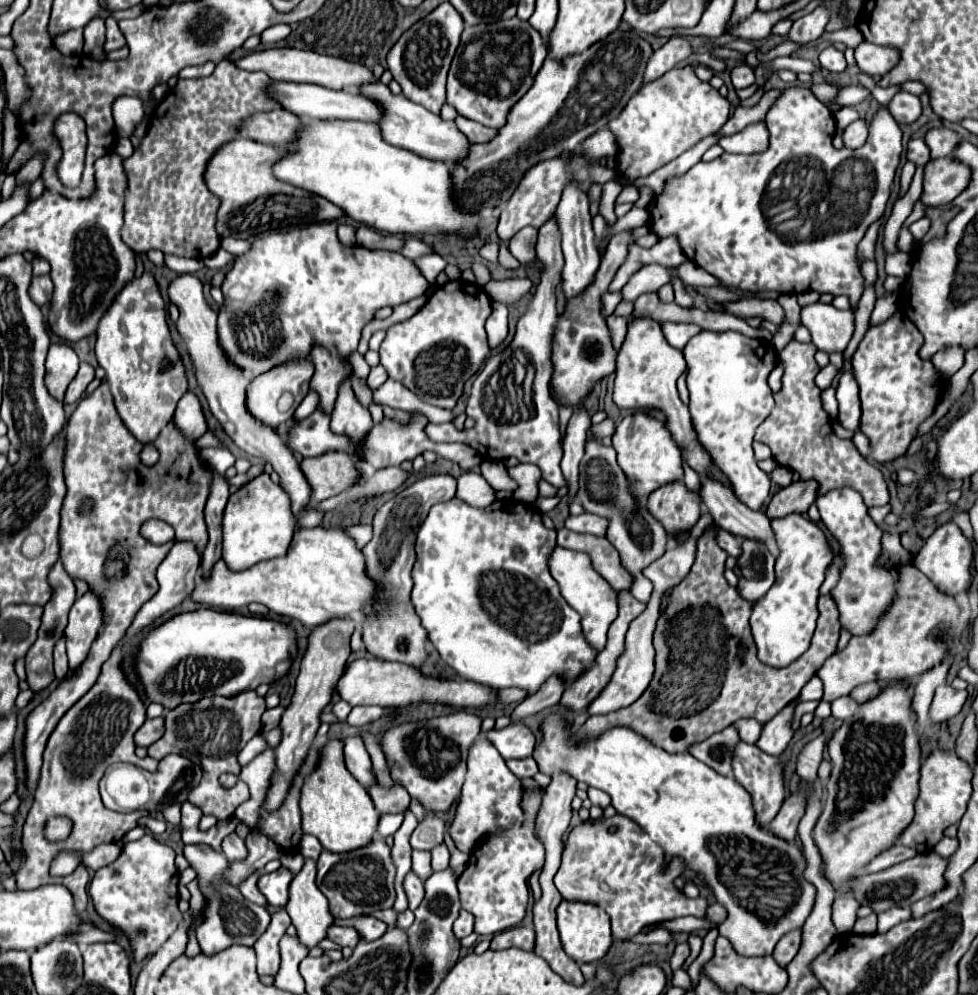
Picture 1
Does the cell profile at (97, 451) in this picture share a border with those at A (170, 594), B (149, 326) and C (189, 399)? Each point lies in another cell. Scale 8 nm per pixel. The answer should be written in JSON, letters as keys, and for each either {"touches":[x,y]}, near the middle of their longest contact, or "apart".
{"A":{"touches":[156,577]},"B":{"touches":[126,425]},"C":{"touches":[182,431]}}

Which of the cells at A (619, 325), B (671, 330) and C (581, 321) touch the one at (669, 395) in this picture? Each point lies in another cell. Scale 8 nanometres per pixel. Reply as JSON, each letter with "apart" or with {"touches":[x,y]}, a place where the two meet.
{"A":{"touches":[623,340]},"B":{"touches":[667,340]},"C":{"touches":[615,362]}}

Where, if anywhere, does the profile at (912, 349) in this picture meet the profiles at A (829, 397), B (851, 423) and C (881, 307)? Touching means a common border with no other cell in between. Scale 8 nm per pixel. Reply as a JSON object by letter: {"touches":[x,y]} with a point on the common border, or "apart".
{"A":"apart","B":{"touches":[858,396]},"C":{"touches":[883,320]}}

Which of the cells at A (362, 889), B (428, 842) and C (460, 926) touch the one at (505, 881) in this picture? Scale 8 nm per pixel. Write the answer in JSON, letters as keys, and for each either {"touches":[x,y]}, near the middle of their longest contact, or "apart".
{"A":"apart","B":"apart","C":{"touches":[472,914]}}

